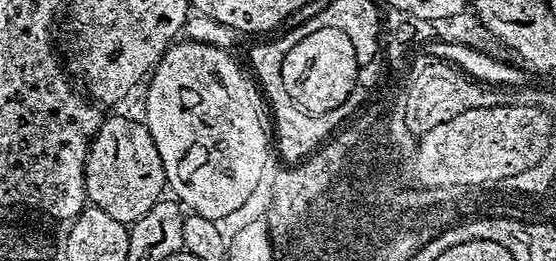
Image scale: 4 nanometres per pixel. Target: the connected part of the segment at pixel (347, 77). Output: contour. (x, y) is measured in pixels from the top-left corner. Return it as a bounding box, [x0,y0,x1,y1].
[282,29,354,115]

